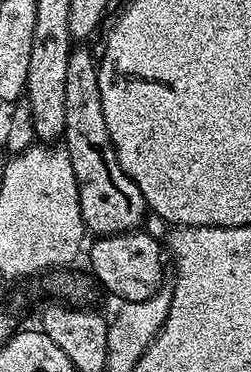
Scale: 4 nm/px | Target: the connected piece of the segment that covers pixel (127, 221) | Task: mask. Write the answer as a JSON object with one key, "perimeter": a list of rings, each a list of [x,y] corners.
{"perimeter":[[[78,44],[68,56],[68,72],[64,76],[64,149],[71,158],[72,169],[79,186],[80,212],[83,214],[85,229],[94,236],[108,234],[128,234],[143,225],[142,217],[148,214],[148,207],[140,188],[120,168],[112,136],[108,136],[108,124],[104,120],[104,104],[100,104],[100,80],[98,79],[98,62],[89,45]]]}

